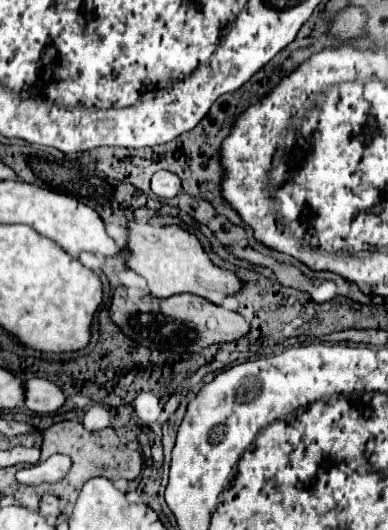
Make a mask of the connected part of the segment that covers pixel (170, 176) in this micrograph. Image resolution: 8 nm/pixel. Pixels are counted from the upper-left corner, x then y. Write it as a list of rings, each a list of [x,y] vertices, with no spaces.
[[[159,170],[153,178],[151,178],[151,190],[159,196],[159,198],[175,198],[181,192],[181,182],[173,172],[167,170]]]

